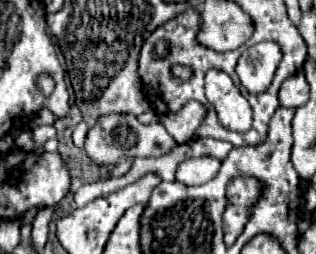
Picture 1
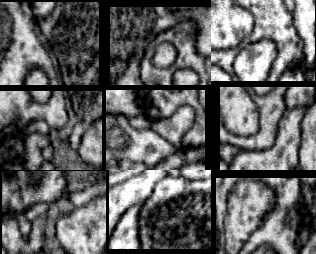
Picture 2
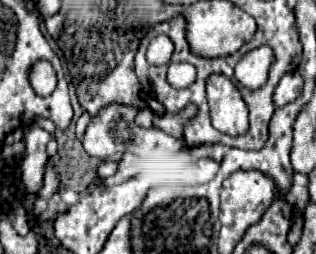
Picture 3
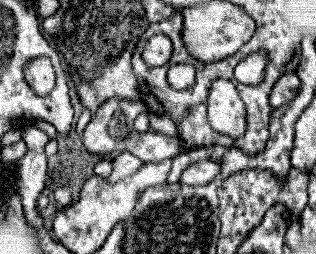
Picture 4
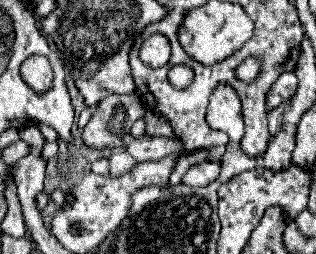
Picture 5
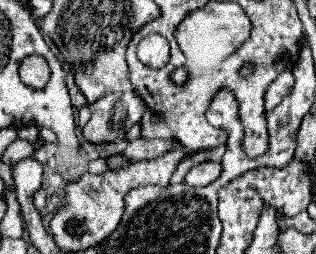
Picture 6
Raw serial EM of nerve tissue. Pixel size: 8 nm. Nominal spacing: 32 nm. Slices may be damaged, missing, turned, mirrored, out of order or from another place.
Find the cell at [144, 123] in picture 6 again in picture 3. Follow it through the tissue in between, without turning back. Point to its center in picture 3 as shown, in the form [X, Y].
[171, 125]

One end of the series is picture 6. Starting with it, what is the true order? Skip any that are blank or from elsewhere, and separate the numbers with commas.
6, 5, 4, 3, 2, 1

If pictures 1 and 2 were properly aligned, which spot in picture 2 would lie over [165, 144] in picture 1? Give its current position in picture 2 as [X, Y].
[159, 149]

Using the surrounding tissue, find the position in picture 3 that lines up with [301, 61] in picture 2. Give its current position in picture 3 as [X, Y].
[303, 65]

